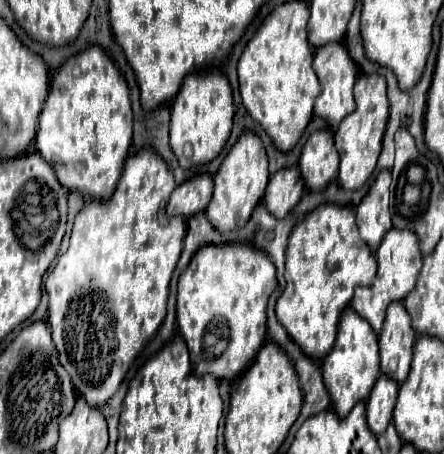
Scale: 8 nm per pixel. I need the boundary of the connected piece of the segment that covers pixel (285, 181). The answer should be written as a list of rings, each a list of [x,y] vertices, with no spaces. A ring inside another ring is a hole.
[[[297,166],[281,168],[275,174],[271,174],[263,194],[263,204],[269,208],[269,212],[273,212],[273,216],[285,216],[297,204],[303,190],[305,184]]]

